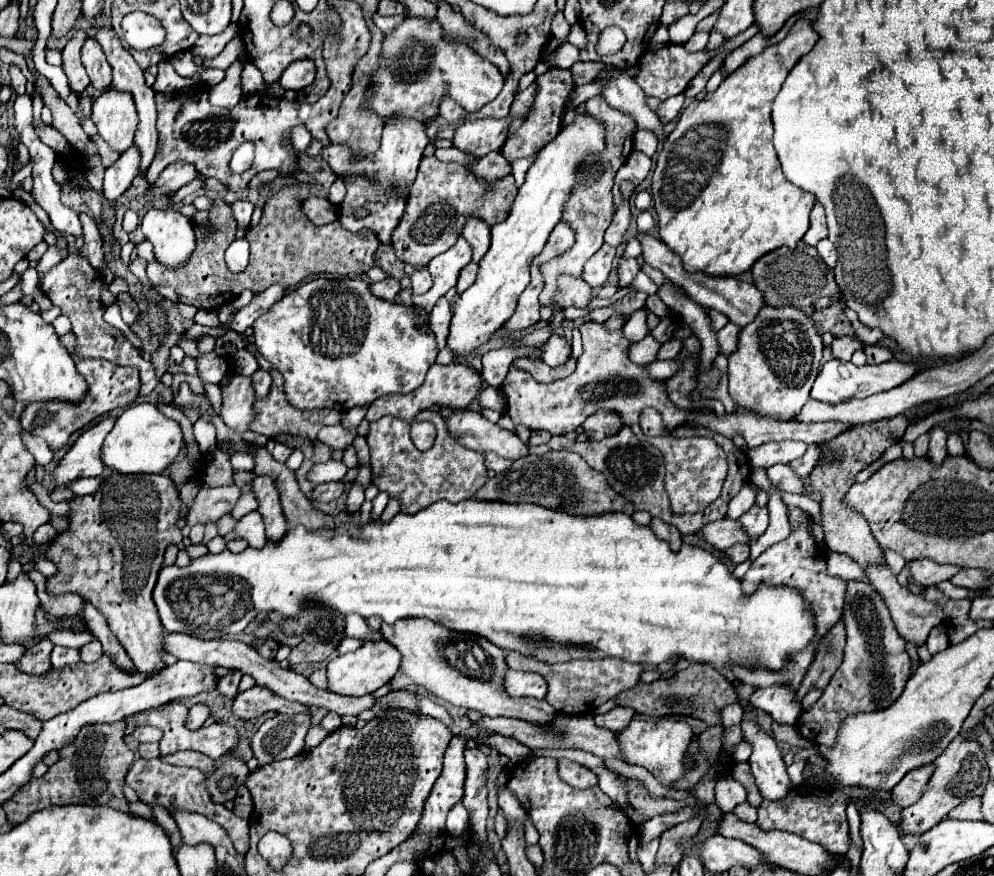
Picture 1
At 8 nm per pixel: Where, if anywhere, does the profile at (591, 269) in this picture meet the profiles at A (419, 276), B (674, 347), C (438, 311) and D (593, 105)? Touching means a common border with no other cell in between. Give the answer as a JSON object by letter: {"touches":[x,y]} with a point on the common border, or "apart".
{"A":"apart","B":"apart","C":"apart","D":{"touches":[588,259]}}

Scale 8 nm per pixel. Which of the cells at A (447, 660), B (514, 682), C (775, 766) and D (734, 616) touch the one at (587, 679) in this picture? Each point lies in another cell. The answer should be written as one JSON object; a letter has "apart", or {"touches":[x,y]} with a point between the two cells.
{"A":{"touches":[551,705]},"B":{"touches":[538,674]},"C":"apart","D":{"touches":[576,659]}}

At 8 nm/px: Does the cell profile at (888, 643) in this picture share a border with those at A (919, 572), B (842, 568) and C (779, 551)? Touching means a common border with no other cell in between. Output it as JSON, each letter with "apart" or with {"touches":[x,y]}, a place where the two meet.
{"A":"apart","B":{"touches":[857,579]},"C":{"touches":[843,600]}}

